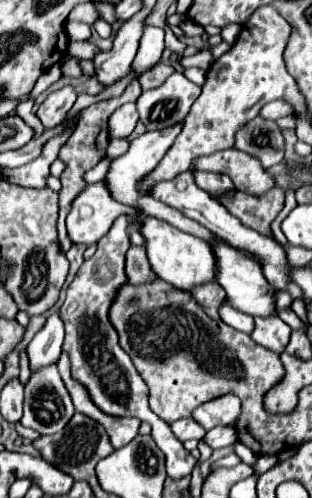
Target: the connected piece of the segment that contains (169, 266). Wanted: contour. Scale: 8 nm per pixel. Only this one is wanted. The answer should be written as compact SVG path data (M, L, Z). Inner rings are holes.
M145 217L141 225L141 233L147 239L147 257L151 263L151 269L169 285L181 289L181 291L191 291L197 285L205 285L217 279L217 259L213 249L209 245L189 233L183 233L169 223L155 219L155 217Z

